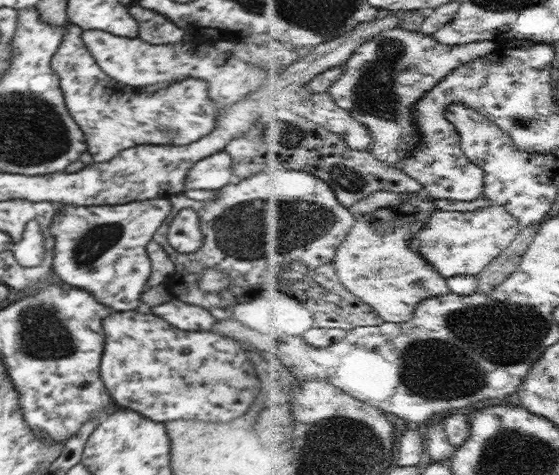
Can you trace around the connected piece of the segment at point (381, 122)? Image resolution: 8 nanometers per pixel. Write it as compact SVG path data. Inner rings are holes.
M395 27L365 43L346 63L345 76L329 92L338 105L370 128L376 157L397 167L422 144L423 133L415 116L417 103L459 67L496 51L498 43L492 40L450 46L424 31Z

